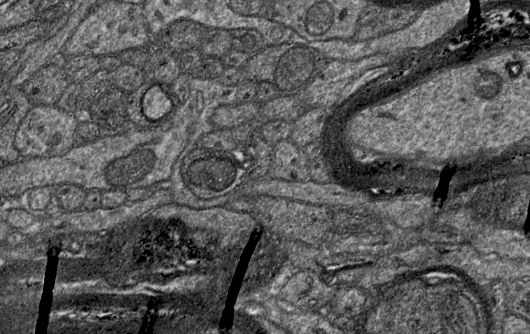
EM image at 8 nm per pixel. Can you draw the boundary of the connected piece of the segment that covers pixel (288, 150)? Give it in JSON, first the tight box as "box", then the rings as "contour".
{"box":[267,139,309,181],"contour":[[[290,139],[273,145],[273,160],[267,176],[287,181],[306,181],[309,178],[309,159],[303,148]]]}

